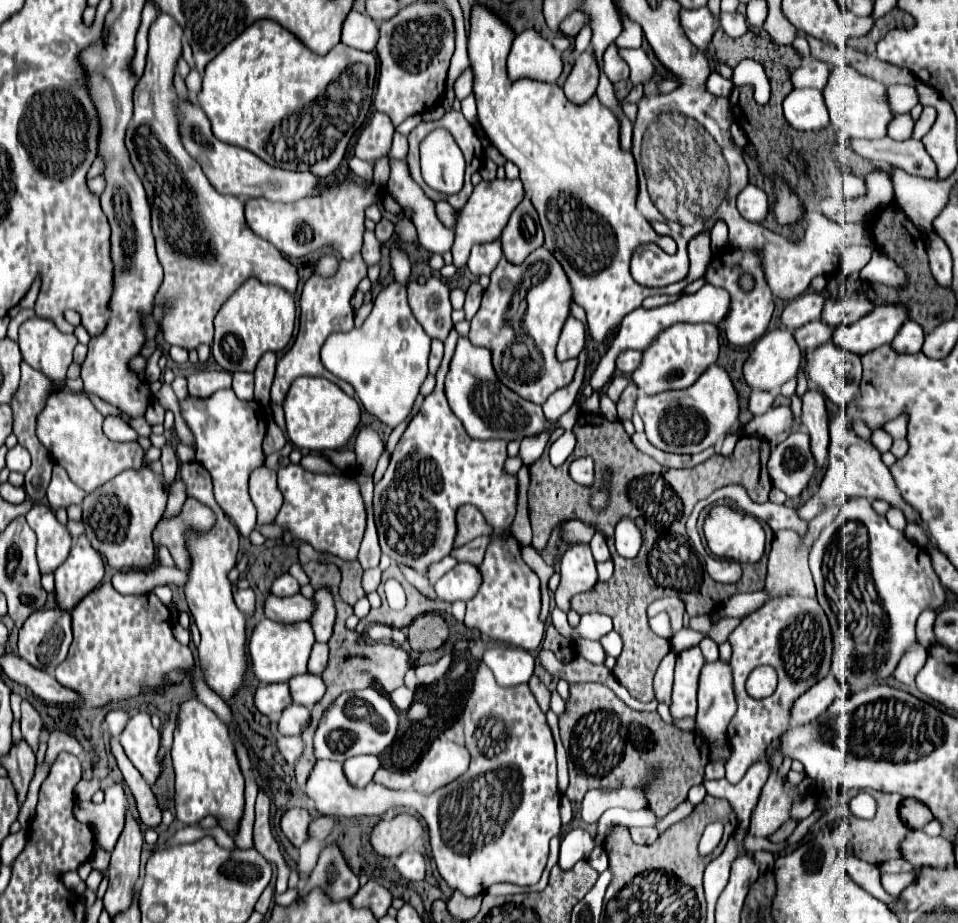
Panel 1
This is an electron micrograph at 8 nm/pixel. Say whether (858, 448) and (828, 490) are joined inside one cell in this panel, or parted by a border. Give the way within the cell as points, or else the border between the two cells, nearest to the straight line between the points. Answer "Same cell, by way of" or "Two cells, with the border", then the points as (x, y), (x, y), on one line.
Same cell, by way of (846, 481)

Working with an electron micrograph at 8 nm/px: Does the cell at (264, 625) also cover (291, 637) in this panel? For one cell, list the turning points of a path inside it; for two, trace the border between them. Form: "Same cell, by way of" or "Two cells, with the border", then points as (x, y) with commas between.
Same cell, by way of (279, 630)

